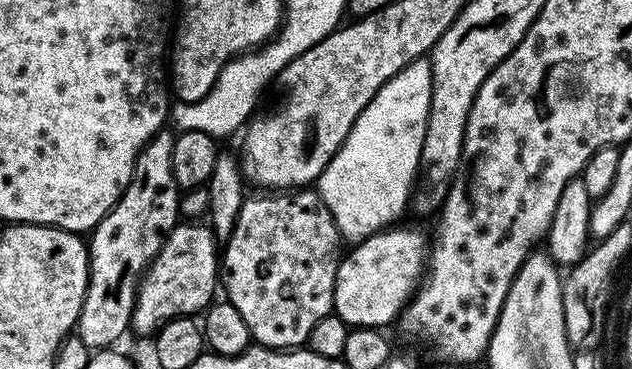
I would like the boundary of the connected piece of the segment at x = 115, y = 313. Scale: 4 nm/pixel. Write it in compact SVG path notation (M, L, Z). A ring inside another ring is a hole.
M159 130L139 152L128 188L89 235L90 279L80 308L76 336L88 344L91 352L113 347L125 336L126 330L128 334L138 284L170 235L170 229L180 221L180 187L172 172L175 135L168 131Z

